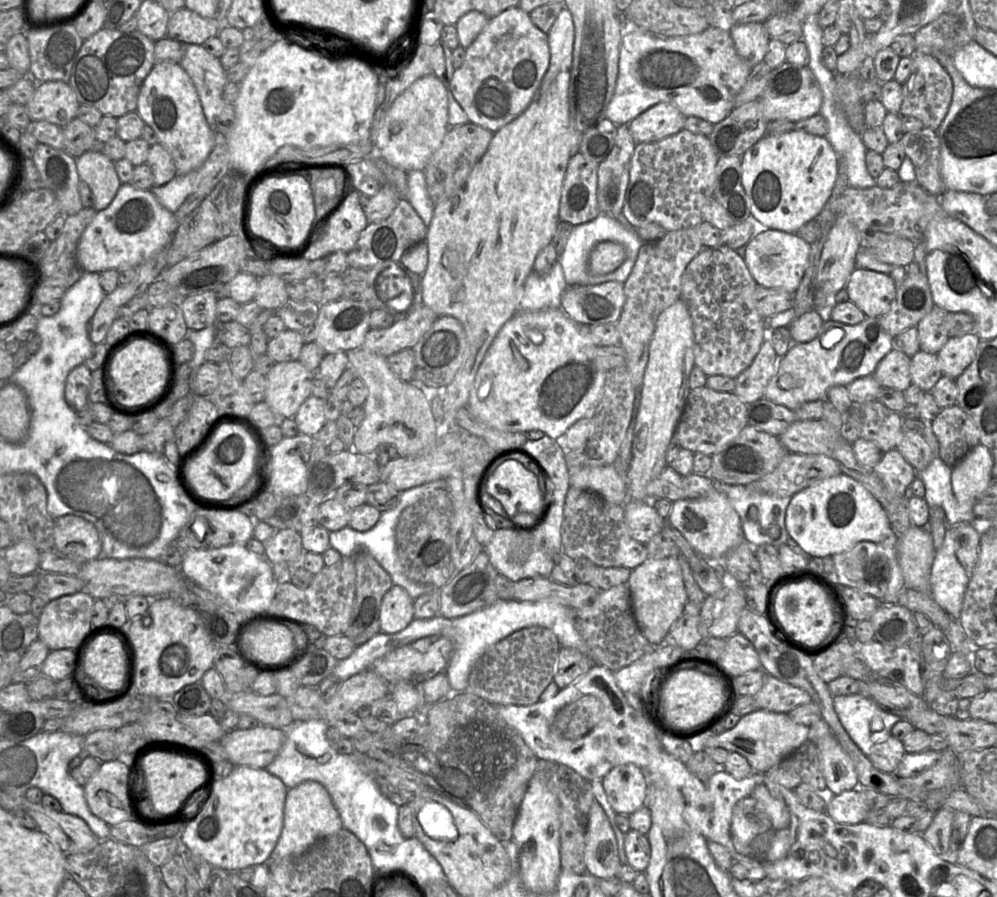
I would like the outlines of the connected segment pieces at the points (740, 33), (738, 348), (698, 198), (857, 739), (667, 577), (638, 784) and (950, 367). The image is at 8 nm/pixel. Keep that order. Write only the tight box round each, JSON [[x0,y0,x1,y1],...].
[[729,23,770,67],[680,246,768,379],[622,129,718,231],[833,693,902,757],[627,557,687,646],[602,764,648,815],[936,333,980,376]]

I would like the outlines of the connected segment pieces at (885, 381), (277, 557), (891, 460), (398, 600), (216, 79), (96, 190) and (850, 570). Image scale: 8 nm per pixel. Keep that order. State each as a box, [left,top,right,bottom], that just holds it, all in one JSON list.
[[873,348,911,391],[264,528,304,564],[872,449,917,497],[380,585,414,633],[179,44,230,134],[76,151,120,211],[806,532,905,604]]

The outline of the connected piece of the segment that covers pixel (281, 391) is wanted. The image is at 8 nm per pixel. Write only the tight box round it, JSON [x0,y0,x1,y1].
[264,360,315,419]

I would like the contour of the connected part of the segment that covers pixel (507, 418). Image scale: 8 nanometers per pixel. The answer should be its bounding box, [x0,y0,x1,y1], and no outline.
[467,308,610,439]

